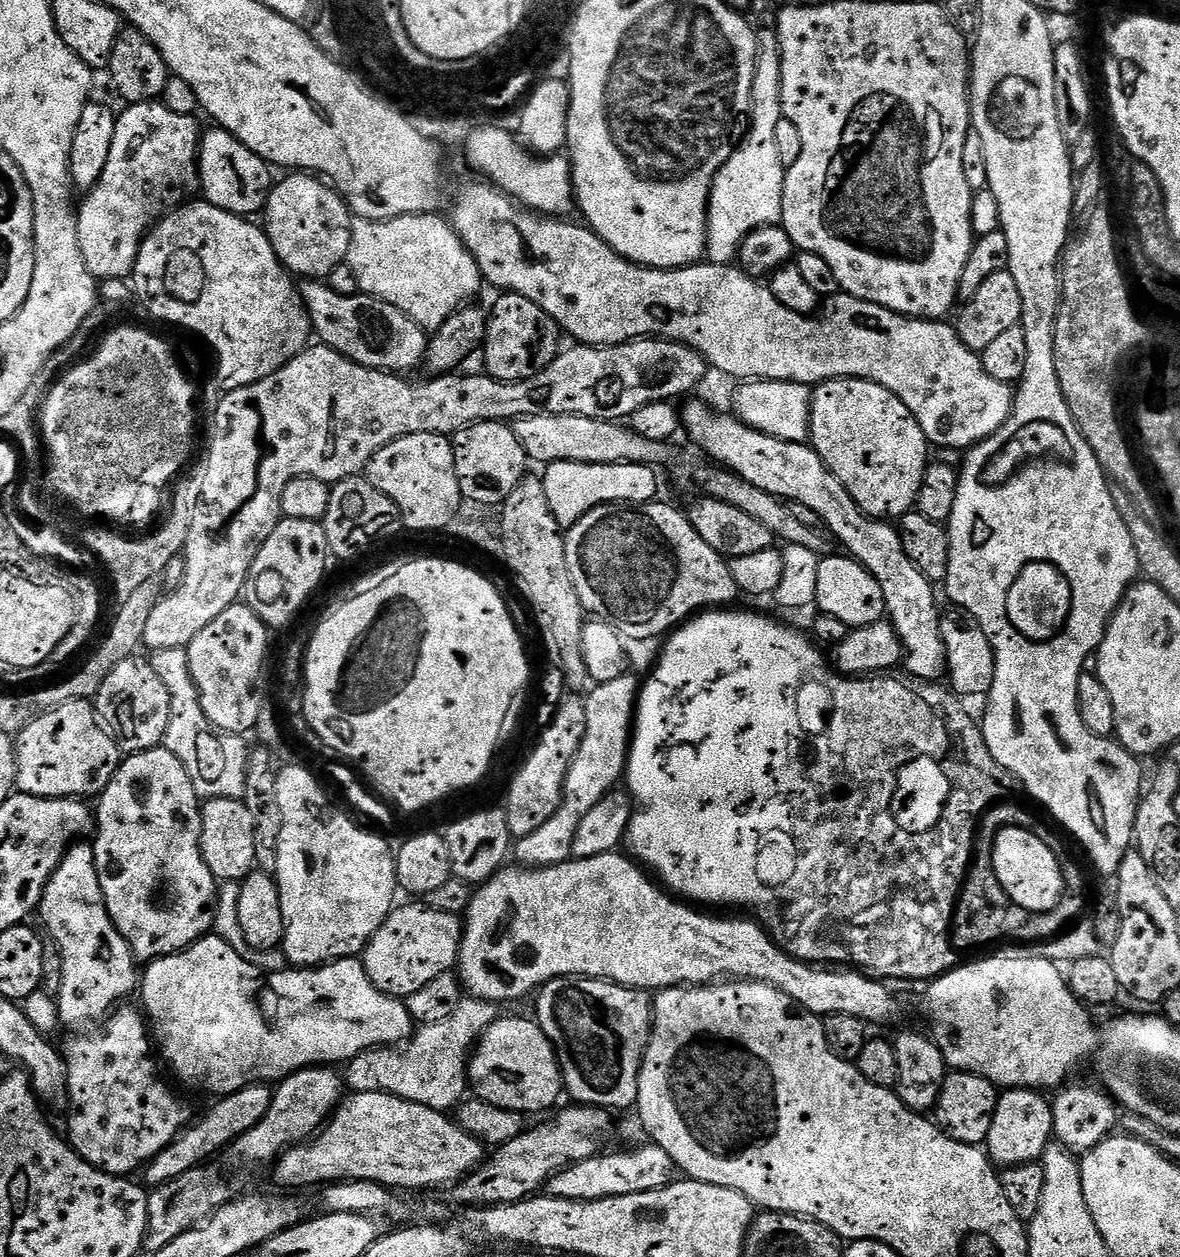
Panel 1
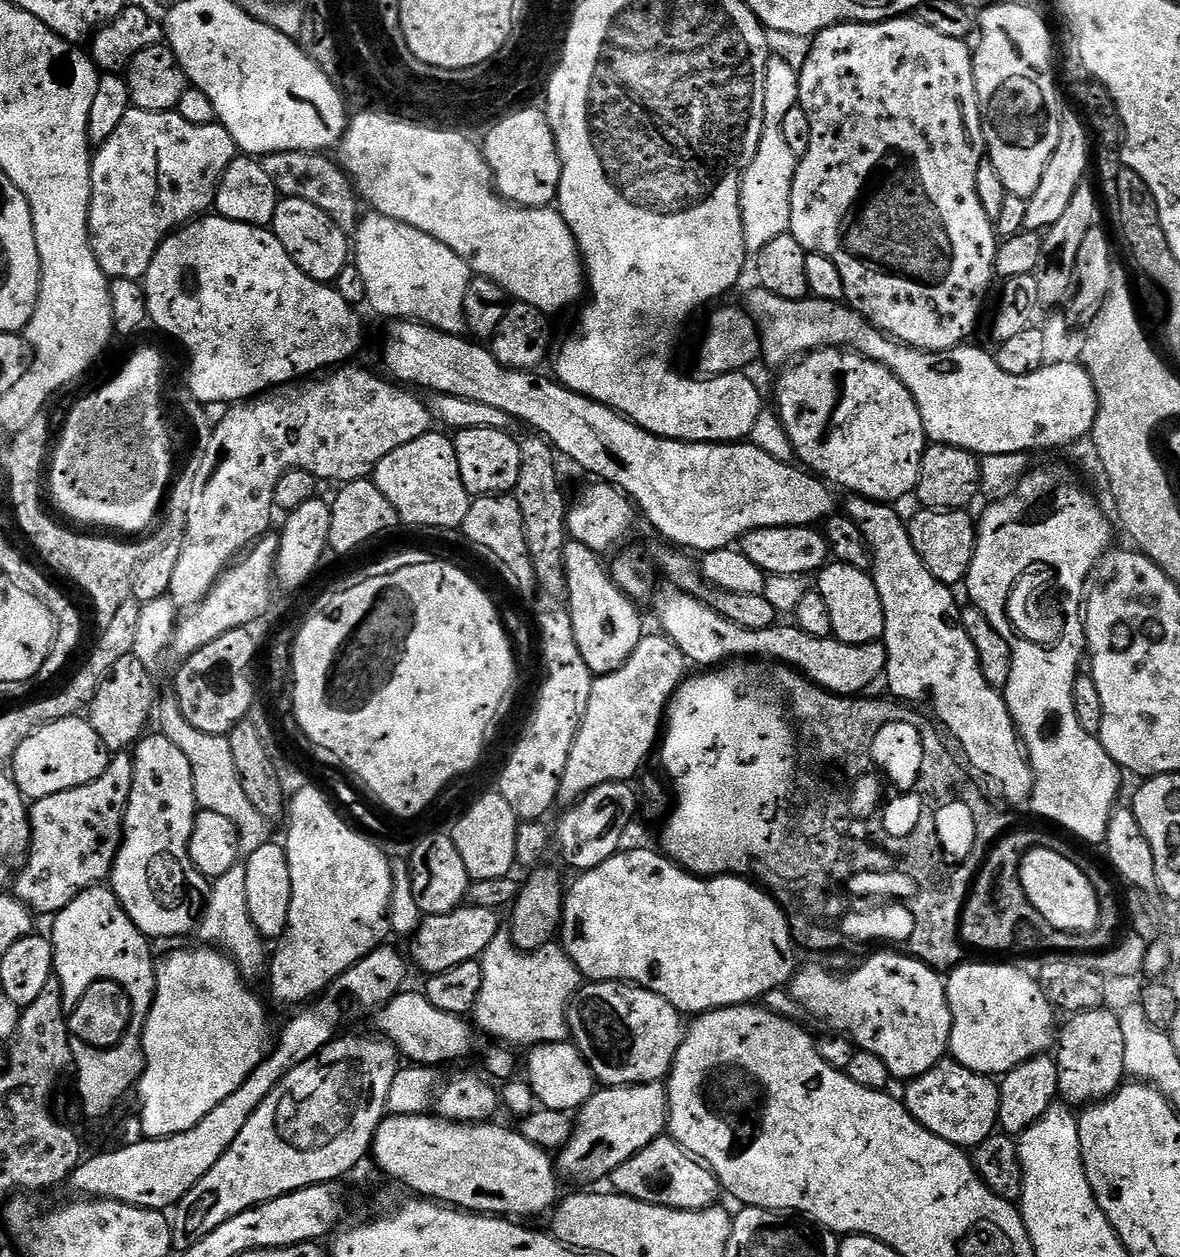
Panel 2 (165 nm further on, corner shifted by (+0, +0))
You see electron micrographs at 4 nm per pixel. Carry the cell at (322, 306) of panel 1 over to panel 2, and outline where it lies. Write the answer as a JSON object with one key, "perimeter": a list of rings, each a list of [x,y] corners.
{"perimeter":[[[393,319],[392,324],[384,332],[384,364],[388,367],[387,375],[393,381],[399,382],[404,386],[411,386],[413,389],[421,390],[425,388],[425,393],[435,394],[450,394],[458,398],[466,398],[470,402],[482,402],[486,406],[494,406],[498,410],[502,410],[502,414],[506,414],[513,421],[521,420],[524,424],[529,424],[532,430],[535,430],[539,435],[543,436],[553,449],[561,457],[569,456],[574,463],[580,468],[585,468],[597,481],[605,484],[611,484],[620,489],[633,505],[665,536],[669,545],[675,546],[680,550],[689,550],[693,548],[696,554],[713,552],[719,548],[726,548],[735,545],[741,536],[745,536],[748,532],[754,530],[762,530],[763,528],[803,528],[805,526],[816,526],[833,515],[838,508],[838,500],[832,497],[833,489],[821,477],[813,474],[811,471],[805,470],[803,467],[797,466],[795,463],[787,460],[779,460],[770,454],[766,454],[766,450],[759,448],[757,444],[751,442],[721,442],[719,444],[695,444],[689,440],[671,440],[665,436],[655,436],[650,434],[647,428],[639,428],[635,422],[629,420],[628,417],[620,415],[614,408],[609,408],[606,404],[599,404],[590,396],[583,396],[580,392],[571,392],[565,388],[563,384],[555,379],[547,380],[544,376],[536,376],[535,371],[521,370],[519,368],[508,368],[504,364],[496,361],[495,356],[487,347],[484,348],[480,344],[471,344],[468,340],[463,340],[463,335],[455,332],[443,332],[437,328],[432,328],[428,324],[413,322],[411,320]]]}

